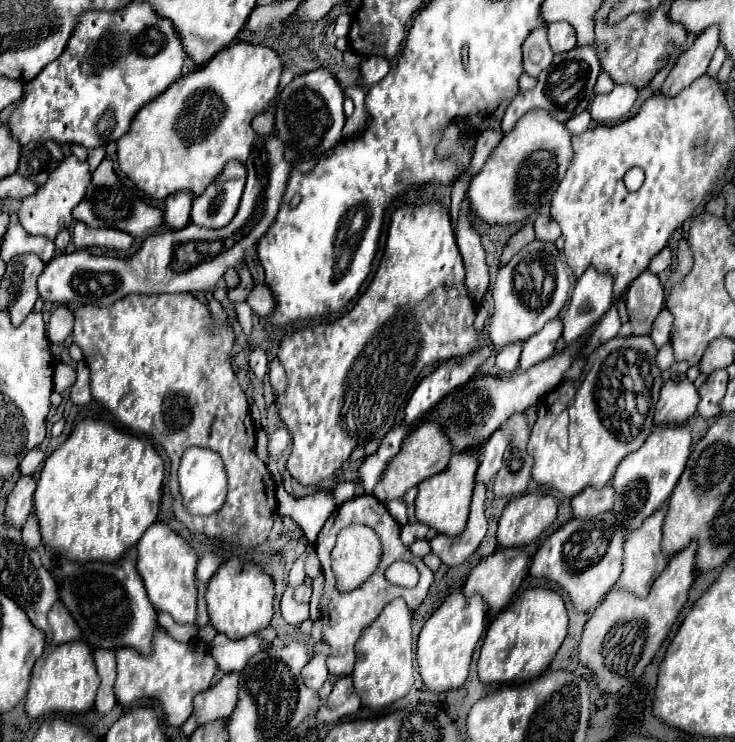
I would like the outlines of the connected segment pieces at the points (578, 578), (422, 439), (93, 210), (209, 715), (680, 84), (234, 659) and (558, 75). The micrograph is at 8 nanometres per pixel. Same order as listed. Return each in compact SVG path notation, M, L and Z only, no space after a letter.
M603 512L587 520L573 518L543 542L533 556L529 574L557 582L571 596L577 612L591 612L621 576L625 538L627 530L619 526L613 512Z
M425 422L407 434L401 450L395 454L395 460L391 460L391 464L387 464L387 472L383 472L383 480L379 482L379 488L375 488L373 496L381 502L403 498L409 488L417 486L425 478L435 476L439 470L445 470L449 458L451 458L451 442L447 440L447 436L441 432L441 428L437 424Z
M105 158L99 164L99 168L93 172L85 198L73 208L73 218L85 222L91 228L117 228L129 232L131 236L143 236L143 222L145 222L145 232L155 230L163 224L163 208L143 202L141 192L135 186L127 184L121 176L117 176L115 162L111 158Z
M225 674L217 684L199 692L193 700L193 716L199 724L225 720L237 704L237 674Z
M711 26L701 36L695 38L691 48L687 48L679 56L667 80L663 82L661 92L665 96L677 96L681 90L691 86L697 78L701 78L707 72L707 66L717 46L719 46L719 30Z
M217 634L209 644L209 652L215 658L219 670L223 672L241 672L247 660L259 650L263 650L263 646L257 634L239 640L231 640L225 634Z
M577 46L569 52L555 54L551 66L539 74L539 82L533 90L521 92L515 96L515 100L509 104L505 116L503 116L503 132L511 132L517 124L517 120L527 114L529 110L545 110L551 118L559 122L567 122L569 118L581 114L583 110L589 108L589 102L593 98L593 86L597 82L597 76L601 74L601 62L595 54L595 48L583 48Z

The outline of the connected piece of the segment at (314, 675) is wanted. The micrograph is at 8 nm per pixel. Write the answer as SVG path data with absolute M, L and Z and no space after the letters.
M315 654L307 666L303 668L303 682L313 688L313 690L319 690L323 686L323 682L329 678L329 670L327 670L327 656L325 654Z

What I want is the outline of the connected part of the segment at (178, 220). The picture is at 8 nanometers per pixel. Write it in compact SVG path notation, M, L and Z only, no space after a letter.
M175 192L165 200L165 224L173 228L185 228L191 222L191 204L195 196L191 192Z

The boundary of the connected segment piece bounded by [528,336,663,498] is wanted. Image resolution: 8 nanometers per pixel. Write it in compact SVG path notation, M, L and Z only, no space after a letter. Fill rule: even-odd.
M629 336L629 338L613 338L599 348L593 350L589 356L589 370L585 374L585 380L581 388L577 390L575 400L567 408L569 412L569 444L563 450L555 438L549 438L547 442L539 443L537 440L529 440L528 452L535 458L533 464L533 480L539 486L553 488L561 492L567 498L573 498L579 494L583 488L603 488L611 478L617 468L617 464L647 440L647 436L653 430L653 410L659 398L661 390L661 370L655 364L657 348L653 346L653 340L649 336ZM625 378L631 378L635 384L635 392L629 392L627 386L623 384Z

